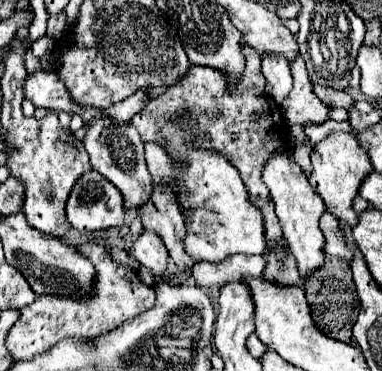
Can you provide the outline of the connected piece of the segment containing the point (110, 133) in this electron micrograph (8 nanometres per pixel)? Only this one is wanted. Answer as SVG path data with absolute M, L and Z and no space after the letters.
M99 116L91 124L87 124L87 136L83 138L83 144L91 158L93 170L97 170L121 190L125 198L125 208L139 208L139 204L143 204L143 200L147 200L147 196L151 194L153 180L145 164L143 142L135 128L131 124L113 122L109 116Z

